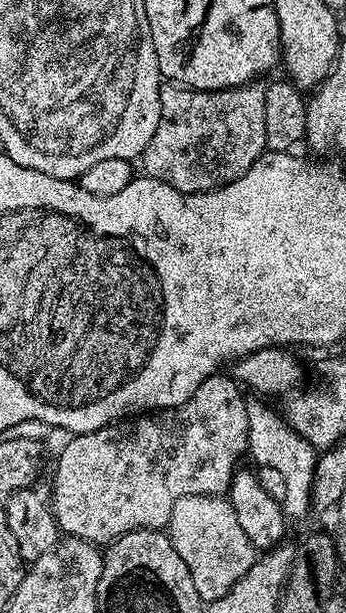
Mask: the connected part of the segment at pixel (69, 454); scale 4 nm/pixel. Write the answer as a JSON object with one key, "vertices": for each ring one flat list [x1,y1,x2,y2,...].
{"vertices":[[215,374,209,376,204,382,200,382,196,394,192,394,192,398,188,398,188,402,184,402,175,408,164,408,149,414,139,414,120,420,116,424,104,426,95,432,79,432,71,435,69,442,64,446,64,450,57,453,58,465,54,468,54,493,49,493,48,496,48,503,54,513,54,520,58,523,59,529,67,537,76,540,87,540,90,544,106,546,120,539,124,534,135,532,141,528,165,529,170,523,172,506,176,506,176,502,180,498,188,498,192,494,221,496,229,493,232,478,240,468,238,459,241,456,245,457,248,452,248,410,246,409,248,400,247,397,242,397,243,389,237,380,229,375,226,375,227,377,222,375,226,374]]}

